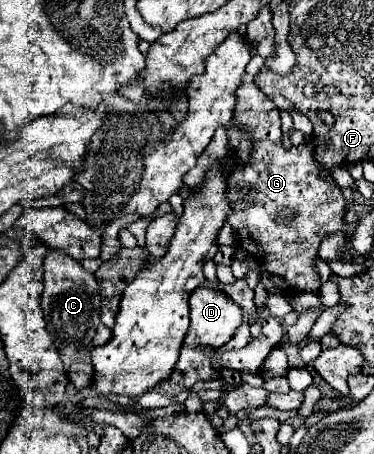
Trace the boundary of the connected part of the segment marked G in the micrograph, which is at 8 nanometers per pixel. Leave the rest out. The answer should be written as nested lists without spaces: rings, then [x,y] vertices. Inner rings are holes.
[[[247,80],[239,86],[233,122],[215,132],[209,146],[197,158],[197,166],[185,174],[183,182],[189,188],[199,188],[201,182],[205,182],[205,174],[217,166],[217,162],[227,160],[227,130],[233,126],[241,126],[247,134],[251,134],[253,148],[251,158],[245,164],[233,164],[227,174],[229,186],[225,196],[229,196],[233,206],[227,222],[237,234],[239,244],[251,256],[261,256],[265,270],[285,282],[287,294],[311,292],[319,296],[321,274],[315,266],[315,260],[319,258],[319,244],[333,232],[349,234],[345,198],[331,178],[321,178],[321,172],[327,172],[329,168],[319,164],[313,156],[313,136],[299,146],[289,150],[283,148],[279,110],[271,98],[261,94],[255,82]]]

